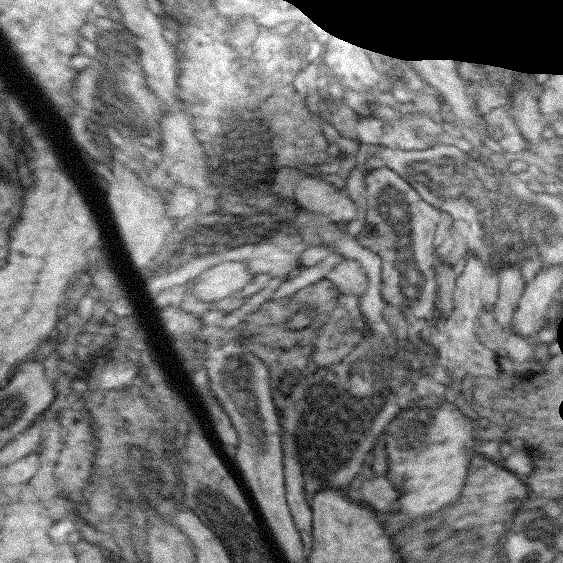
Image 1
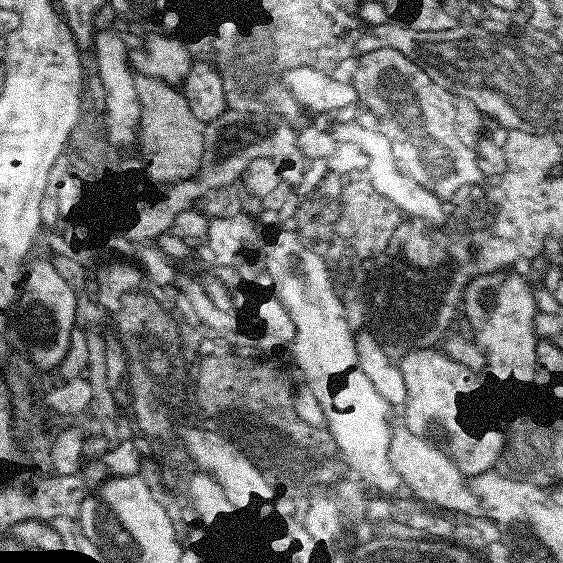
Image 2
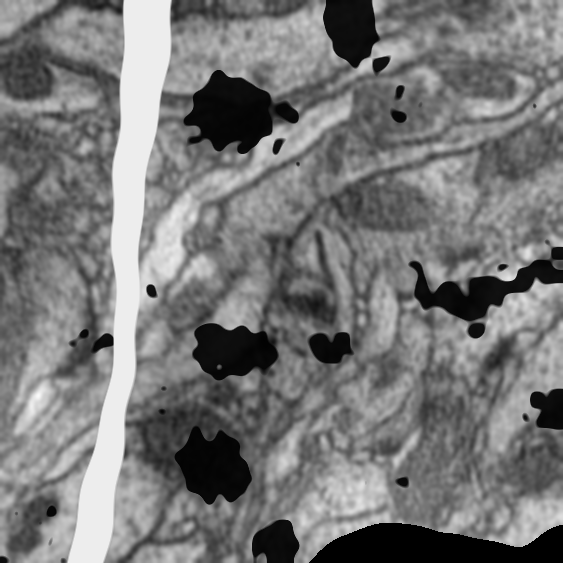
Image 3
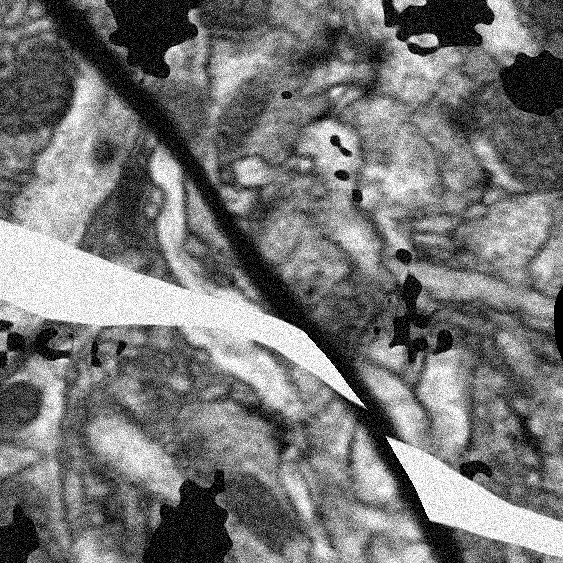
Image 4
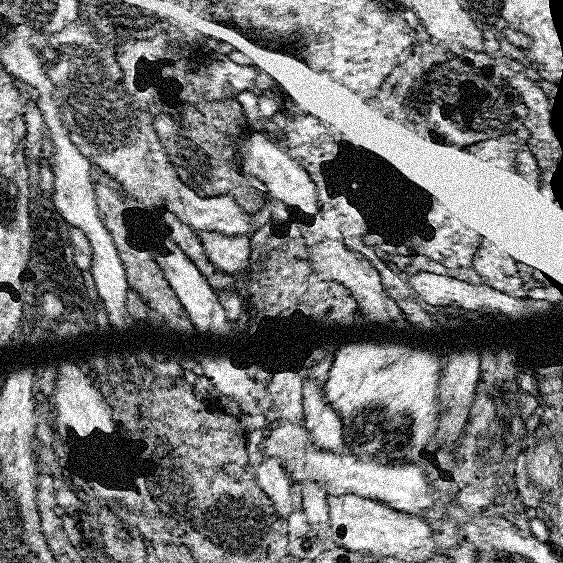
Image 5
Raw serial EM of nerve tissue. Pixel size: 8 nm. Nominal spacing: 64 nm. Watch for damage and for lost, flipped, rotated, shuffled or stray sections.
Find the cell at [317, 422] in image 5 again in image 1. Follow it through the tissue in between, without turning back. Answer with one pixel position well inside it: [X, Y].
[296, 493]

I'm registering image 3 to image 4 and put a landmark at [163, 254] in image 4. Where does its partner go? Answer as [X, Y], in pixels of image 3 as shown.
[192, 182]

